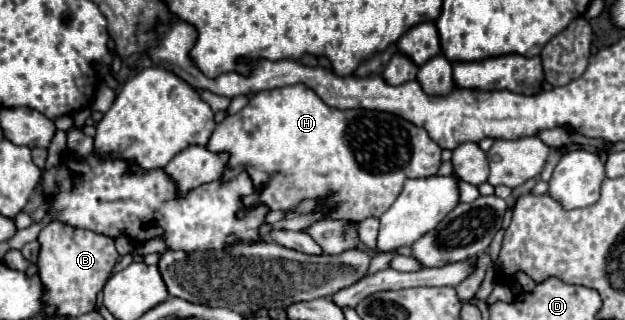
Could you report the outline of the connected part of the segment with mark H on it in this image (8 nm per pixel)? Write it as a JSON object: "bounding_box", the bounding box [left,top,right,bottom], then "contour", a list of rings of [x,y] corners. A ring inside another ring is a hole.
{"bounding_box":[208,84,442,222],"contour":[[[302,84],[254,94],[238,114],[226,116],[222,124],[216,126],[208,148],[212,148],[212,152],[230,154],[230,162],[222,174],[224,180],[230,180],[236,172],[248,172],[256,184],[268,184],[268,188],[260,192],[260,200],[272,204],[272,210],[288,210],[306,198],[318,198],[332,192],[330,202],[338,204],[332,218],[356,222],[380,218],[402,192],[406,178],[434,176],[442,164],[440,146],[424,128],[388,112],[332,108]]]}

